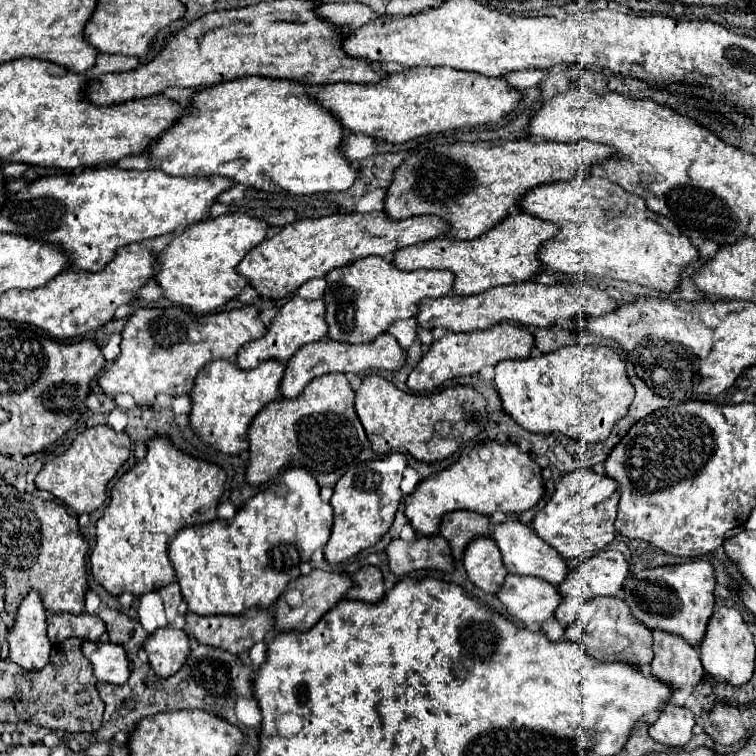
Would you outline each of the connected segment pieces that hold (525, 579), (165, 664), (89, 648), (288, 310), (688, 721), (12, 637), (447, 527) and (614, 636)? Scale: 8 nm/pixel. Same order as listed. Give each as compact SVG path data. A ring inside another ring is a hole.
M508 575L496 597L510 615L518 617L528 627L542 625L554 615L554 609L560 603L558 589L532 575Z
M158 629L146 641L144 649L148 653L148 661L156 677L166 679L174 675L184 663L190 653L188 635L176 629Z
M82 643L84 657L92 663L92 671L100 683L114 683L122 685L126 683L130 669L126 653L116 643Z
M294 295L282 309L280 313L272 319L272 323L268 325L268 331L264 333L262 339L252 341L248 345L244 345L238 351L238 367L240 369L254 369L258 367L262 361L280 361L286 363L302 345L308 345L312 341L320 341L322 337L326 337L328 325L324 321L324 301L316 299L316 301L306 301L300 295Z
M668 705L662 709L658 721L650 725L650 737L670 747L684 747L692 739L694 715L686 707Z
M30 591L20 603L8 633L8 647L8 659L26 671L42 669L48 663L52 643L46 637L46 609L36 591Z
M452 511L446 513L440 521L440 535L448 539L452 557L462 559L466 545L482 535L488 535L488 517L472 511Z
M616 597L590 599L578 619L566 627L564 637L582 643L582 647L600 661L630 661L644 669L648 669L652 661L652 633L644 623L636 621L630 609Z

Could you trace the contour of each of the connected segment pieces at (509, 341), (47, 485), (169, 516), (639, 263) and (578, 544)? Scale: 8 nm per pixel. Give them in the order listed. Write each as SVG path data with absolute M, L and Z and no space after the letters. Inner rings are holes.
M498 323L484 331L472 333L446 333L442 339L430 345L430 351L420 359L420 363L408 375L408 387L416 393L432 391L448 379L458 375L474 375L486 365L496 365L502 359L528 359L534 347L534 337L516 325Z
M96 425L80 433L74 443L56 459L48 461L36 477L36 487L50 491L76 515L94 513L102 507L106 499L106 485L116 475L116 471L126 463L130 455L130 437L126 433L116 433L106 425Z
M168 439L148 441L146 457L114 483L110 503L96 523L96 545L90 555L92 577L116 597L122 593L142 597L174 583L168 543L180 529L216 519L224 481L222 469L184 455Z
M592 173L572 181L554 181L526 191L518 203L524 213L556 223L560 231L538 251L542 265L558 273L598 275L640 283L658 291L678 287L680 269L698 257L690 239L664 215L648 211L644 199L626 193L620 185Z
M576 469L566 473L558 483L552 499L540 509L532 521L538 537L550 543L564 559L576 559L584 553L596 553L612 543L616 537L614 521L618 511L616 481L598 475L592 469Z

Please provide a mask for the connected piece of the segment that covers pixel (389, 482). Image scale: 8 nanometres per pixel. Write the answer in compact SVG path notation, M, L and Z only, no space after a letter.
M390 453L384 459L358 463L338 479L334 495L330 499L330 505L334 509L334 527L328 543L324 545L324 557L330 565L342 563L358 551L372 547L390 529L394 513L402 499L400 481L404 469L406 457L402 453Z

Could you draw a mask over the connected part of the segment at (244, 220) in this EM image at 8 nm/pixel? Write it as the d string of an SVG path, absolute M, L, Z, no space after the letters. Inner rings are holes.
M242 213L192 223L174 233L168 247L156 255L154 279L162 287L168 301L180 303L194 313L214 311L222 303L236 297L242 287L246 287L246 279L236 273L236 265L252 247L266 239L266 233L268 225L264 221Z

